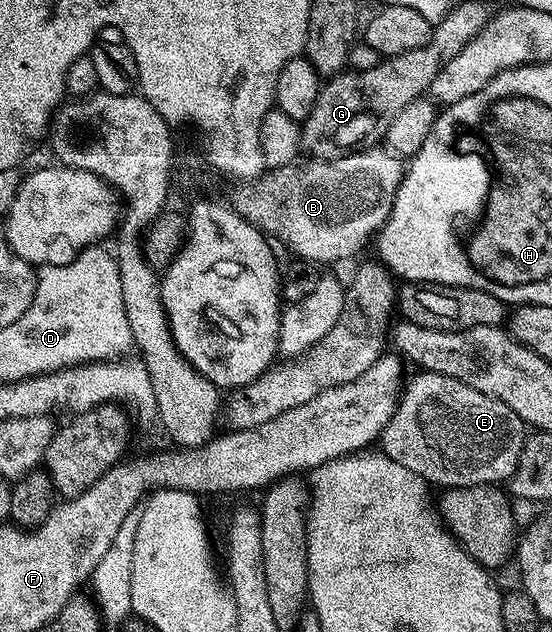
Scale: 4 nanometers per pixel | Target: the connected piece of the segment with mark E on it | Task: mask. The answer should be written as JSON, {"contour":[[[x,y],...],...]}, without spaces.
{"contour":[[[417,371],[414,374],[410,381],[408,378],[404,382],[397,409],[381,432],[379,445],[384,453],[395,459],[395,463],[415,471],[434,486],[437,484],[458,489],[468,485],[508,482],[513,476],[527,436],[527,426],[519,419],[519,415],[515,415],[507,403],[483,395],[483,391],[475,391],[475,387],[467,387],[459,383],[459,379],[428,371]]]}

